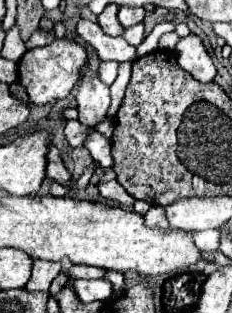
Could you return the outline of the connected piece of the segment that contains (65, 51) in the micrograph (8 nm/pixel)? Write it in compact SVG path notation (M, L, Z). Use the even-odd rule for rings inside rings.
M56 39L50 45L24 53L24 57L18 61L18 79L28 91L30 101L34 101L36 105L46 105L64 99L74 89L74 85L82 77L82 67L86 67L86 63L88 51L82 45L70 39Z

